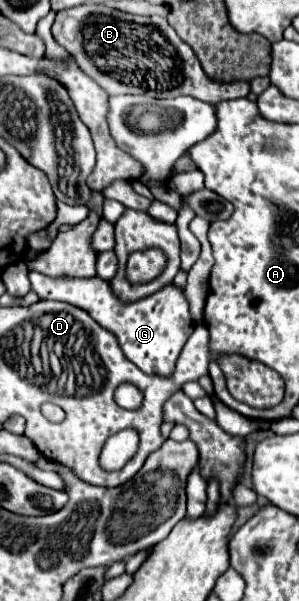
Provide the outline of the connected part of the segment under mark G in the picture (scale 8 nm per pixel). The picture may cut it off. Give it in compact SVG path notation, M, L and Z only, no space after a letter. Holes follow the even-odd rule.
M29 271L31 289L41 299L67 301L83 311L87 311L103 329L111 331L125 357L135 363L147 375L169 377L175 371L175 361L193 333L193 319L189 319L189 303L185 303L185 295L175 285L165 285L157 293L137 299L133 303L123 303L111 289L109 281L99 277L93 279L49 279L37 271ZM41 293L47 293L43 297Z

